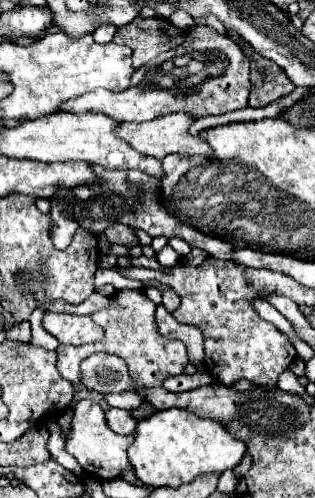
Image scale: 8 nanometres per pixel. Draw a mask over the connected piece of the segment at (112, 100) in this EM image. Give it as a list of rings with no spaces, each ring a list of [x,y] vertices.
[[[194,26],[190,28],[190,34],[186,36],[186,42],[174,50],[162,52],[142,68],[138,68],[132,74],[132,84],[124,92],[108,92],[108,90],[96,90],[88,92],[88,96],[80,96],[76,100],[68,100],[62,112],[72,114],[84,114],[84,112],[100,112],[106,116],[112,116],[114,120],[124,122],[146,122],[152,118],[160,118],[172,112],[184,112],[192,118],[200,118],[206,114],[226,114],[230,110],[246,108],[250,94],[250,64],[248,58],[244,58],[242,50],[224,34],[218,34],[210,26]]]

